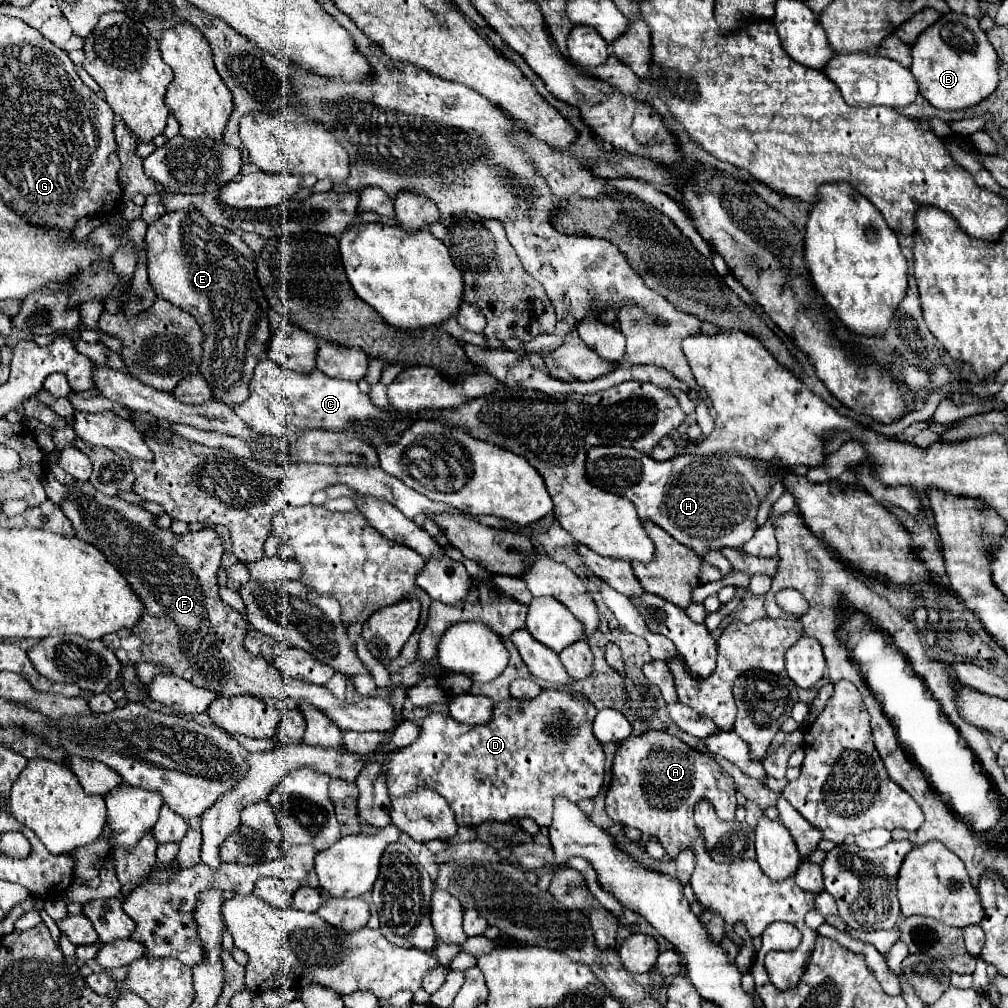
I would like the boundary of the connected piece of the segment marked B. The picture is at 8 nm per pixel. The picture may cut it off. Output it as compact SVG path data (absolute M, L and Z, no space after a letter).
M948 12L936 24L932 24L932 28L928 28L920 36L920 40L912 46L912 58L914 62L910 70L920 84L920 94L938 110L966 110L970 106L976 106L982 100L986 100L990 94L994 94L1000 84L1000 76L998 76L1000 60L996 50L988 42L988 36L980 30L978 20L972 20L964 14Z

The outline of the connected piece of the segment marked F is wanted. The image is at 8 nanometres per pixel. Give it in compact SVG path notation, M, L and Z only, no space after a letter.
M90 482L76 484L78 486L68 486L68 496L60 502L62 512L72 522L76 538L98 548L128 580L130 588L144 604L144 612L132 630L122 628L103 639L124 666L140 662L166 664L172 674L182 676L194 686L208 688L218 696L252 694L256 698L288 696L294 700L310 700L316 708L326 712L342 732L376 730L386 734L398 726L396 708L386 698L368 696L352 704L338 700L324 686L288 676L284 678L272 662L252 656L244 648L242 636L248 632L250 624L220 600L216 576L224 546L222 538L212 528L174 534L168 528L156 526L154 516L142 506L124 502L118 496L106 496Z

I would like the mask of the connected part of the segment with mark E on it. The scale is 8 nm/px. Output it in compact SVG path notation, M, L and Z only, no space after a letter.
M184 210L166 212L162 218L158 218L148 226L146 244L148 244L148 280L156 296L192 314L204 332L204 342L202 342L204 352L198 370L208 382L214 400L220 400L228 406L242 404L250 396L248 386L252 380L252 372L258 360L262 358L262 354L266 352L270 340L268 302L256 280L256 266L252 264L252 260L244 258L236 248L224 242L210 228L208 220L204 220L200 212L184 212Z

